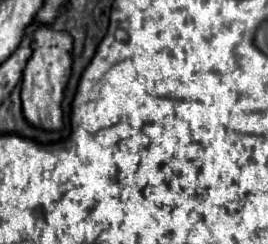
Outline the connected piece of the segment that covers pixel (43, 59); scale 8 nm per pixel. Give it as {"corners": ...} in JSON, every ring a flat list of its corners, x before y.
{"corners":[[40,27,36,35,30,39,32,55,24,67,22,75,22,115,26,123,44,131,60,131,64,127,62,99,66,85,72,75,72,37,64,31,50,31,48,27]]}

